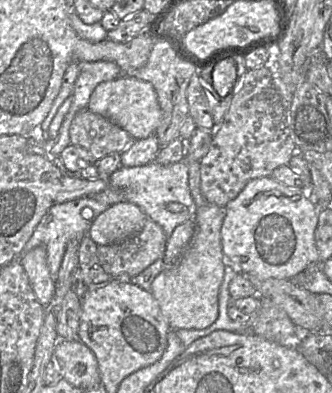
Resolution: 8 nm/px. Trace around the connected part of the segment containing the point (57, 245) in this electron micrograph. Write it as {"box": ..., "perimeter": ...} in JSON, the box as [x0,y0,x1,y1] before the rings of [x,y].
{"box":[23,197,111,280],"perimeter":[[[82,197],[52,206],[43,216],[30,239],[26,243],[23,253],[27,253],[38,246],[44,246],[47,251],[47,265],[50,274],[52,278],[56,280],[67,244],[71,240],[81,242],[82,239],[89,234],[93,219],[110,206],[111,205],[98,202],[94,199],[94,197]]]}

